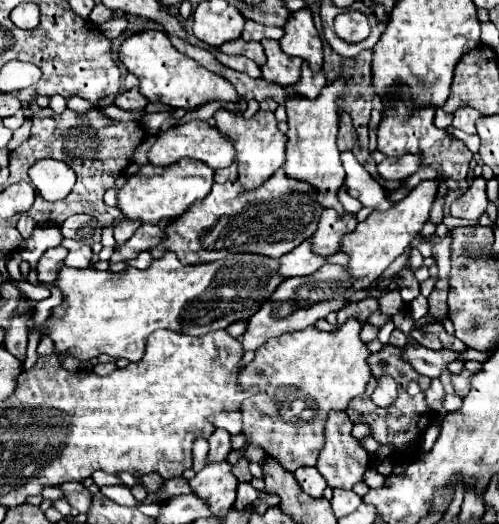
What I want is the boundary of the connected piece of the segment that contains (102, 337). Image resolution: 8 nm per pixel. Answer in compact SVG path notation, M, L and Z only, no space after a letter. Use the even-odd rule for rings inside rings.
M166 251L164 257L154 259L152 265L144 271L126 269L122 273L98 271L98 269L60 269L60 277L54 281L62 289L64 301L68 301L68 313L60 321L46 321L42 327L42 335L48 335L58 353L70 351L80 361L88 361L106 353L114 359L124 357L128 361L140 361L146 349L146 339L156 329L172 329L188 335L202 335L214 329L226 329L240 319L248 319L268 297L280 287L284 277L278 273L278 259L270 259L266 255L254 253L232 253L216 263L202 265L182 265L176 253ZM60 333L66 337L66 345L60 345Z

